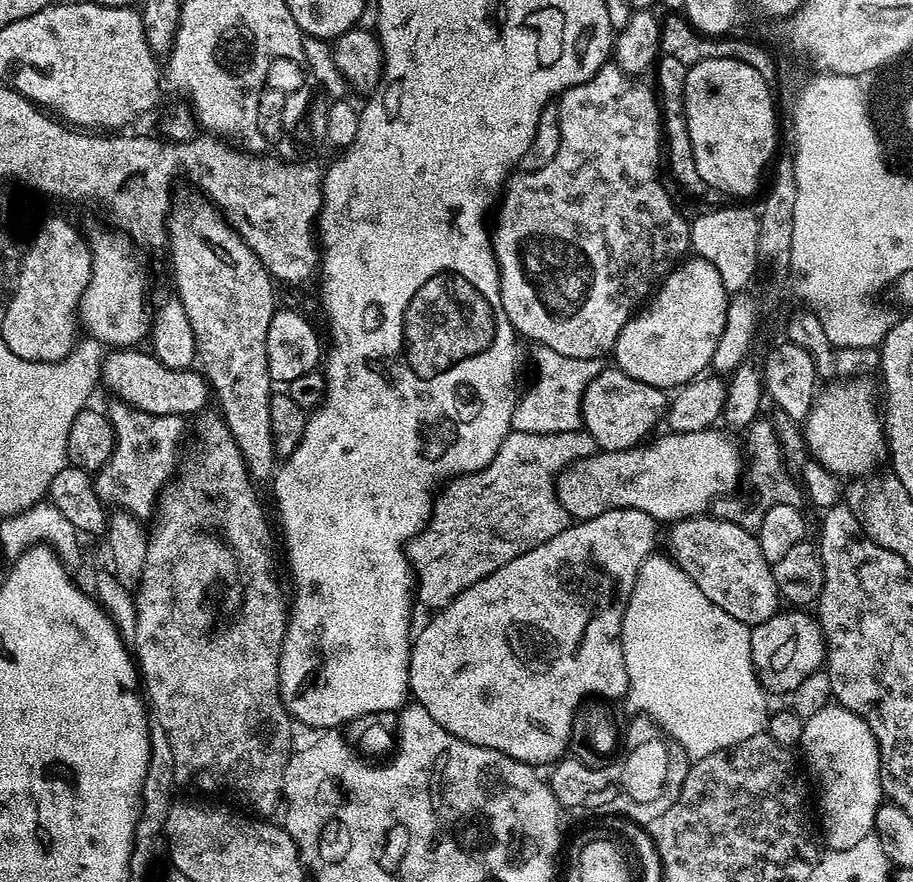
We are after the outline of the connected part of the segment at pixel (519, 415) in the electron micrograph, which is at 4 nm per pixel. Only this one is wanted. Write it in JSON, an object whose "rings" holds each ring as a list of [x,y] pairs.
{"rings":[[[533,343],[528,356],[536,366],[536,378],[526,392],[517,399],[512,415],[512,429],[522,433],[570,433],[583,425],[581,400],[586,386],[604,369],[601,357],[573,358],[552,350],[545,344]]]}

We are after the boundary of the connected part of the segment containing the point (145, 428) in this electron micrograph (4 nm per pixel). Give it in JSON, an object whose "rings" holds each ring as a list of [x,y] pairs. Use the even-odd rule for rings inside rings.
{"rings":[[[112,402],[106,408],[106,415],[112,423],[116,441],[110,458],[95,473],[96,493],[105,505],[113,504],[113,509],[127,512],[141,522],[147,521],[147,516],[149,519],[153,515],[161,490],[177,471],[185,417],[150,414],[123,402]]]}

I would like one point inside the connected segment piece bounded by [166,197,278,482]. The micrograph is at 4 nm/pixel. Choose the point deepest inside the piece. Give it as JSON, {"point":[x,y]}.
{"point":[226,293]}

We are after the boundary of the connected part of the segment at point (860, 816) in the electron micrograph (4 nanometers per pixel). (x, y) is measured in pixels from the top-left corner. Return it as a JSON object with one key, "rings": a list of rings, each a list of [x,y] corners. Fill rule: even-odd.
{"rings":[[[829,704],[822,710],[816,711],[805,719],[803,738],[800,743],[804,750],[804,766],[809,781],[815,788],[820,802],[822,818],[822,840],[832,850],[846,850],[853,848],[862,838],[873,831],[877,810],[883,801],[883,788],[880,780],[880,752],[877,750],[877,742],[873,732],[860,716],[846,710],[837,704]]]}

